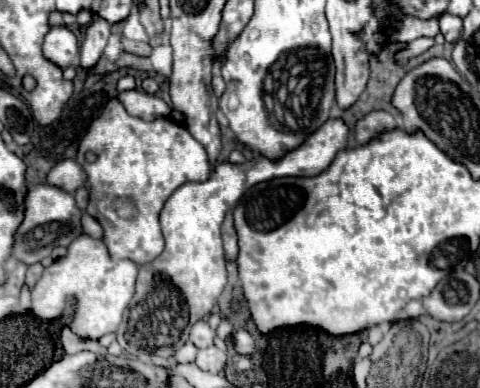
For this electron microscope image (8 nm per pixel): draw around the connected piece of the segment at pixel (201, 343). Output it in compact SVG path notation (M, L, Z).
M206 319L194 323L194 327L190 329L190 341L192 341L198 349L210 347L210 345L212 345L212 339L214 339L214 331L212 331L212 327L206 323Z

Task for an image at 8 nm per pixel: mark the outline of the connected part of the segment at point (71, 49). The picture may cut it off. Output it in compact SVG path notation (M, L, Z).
M52 27L44 37L42 45L44 57L56 63L58 67L66 69L68 65L76 63L78 59L78 39L68 27Z

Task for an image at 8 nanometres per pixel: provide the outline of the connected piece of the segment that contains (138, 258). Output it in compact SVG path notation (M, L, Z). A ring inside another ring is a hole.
M110 99L110 101L106 103L102 115L92 121L92 125L90 125L90 129L88 129L88 133L86 133L86 137L82 139L82 143L80 143L80 147L78 147L76 161L82 165L82 169L86 171L86 177L88 177L86 181L88 181L88 189L90 189L90 203L88 203L88 209L86 209L86 211L104 227L104 243L106 243L110 255L112 255L114 259L132 259L134 263L140 263L140 265L142 265L142 263L150 263L152 259L156 259L156 257L164 251L164 239L162 239L162 231L160 231L160 211L162 211L166 199L168 199L180 185L184 185L186 181L206 181L208 175L210 175L210 163L208 163L208 157L206 157L206 149L190 135L190 131L186 131L186 127L178 125L178 123L176 123L174 119L170 119L170 117L158 117L158 119L154 119L154 121L144 121L144 119L140 119L140 117L132 117L132 115L128 115L128 111L122 107L122 103L120 103L118 99ZM90 153L94 155L94 161L88 161L88 155L90 155Z

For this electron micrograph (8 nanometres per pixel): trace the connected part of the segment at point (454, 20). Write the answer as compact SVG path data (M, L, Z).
M444 13L440 17L440 33L446 37L446 41L454 43L458 41L460 33L462 33L462 19L460 17L454 17L450 13Z

